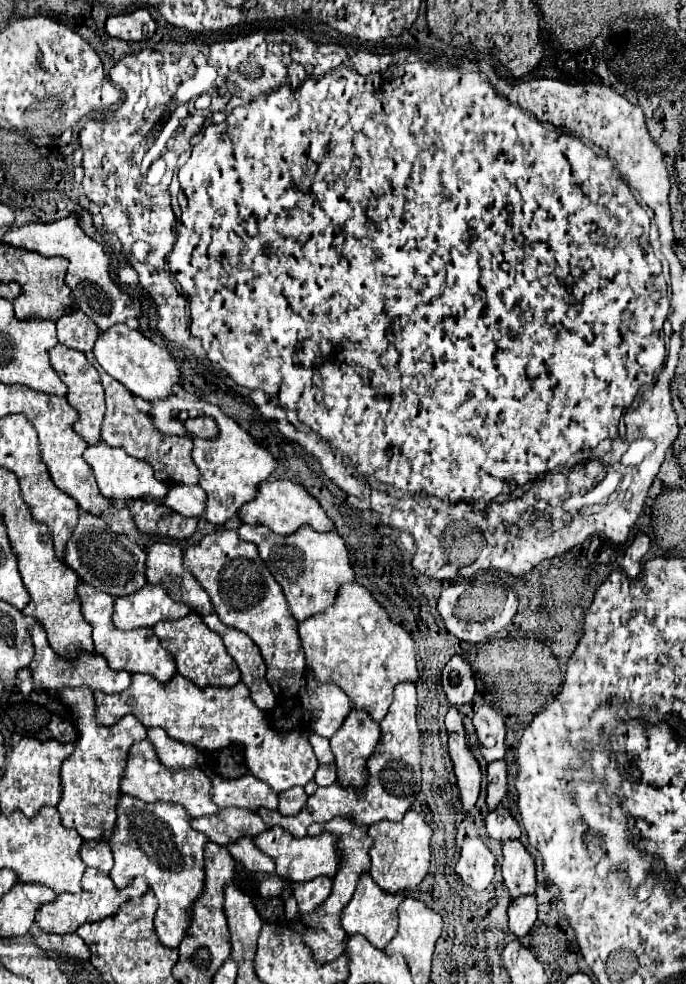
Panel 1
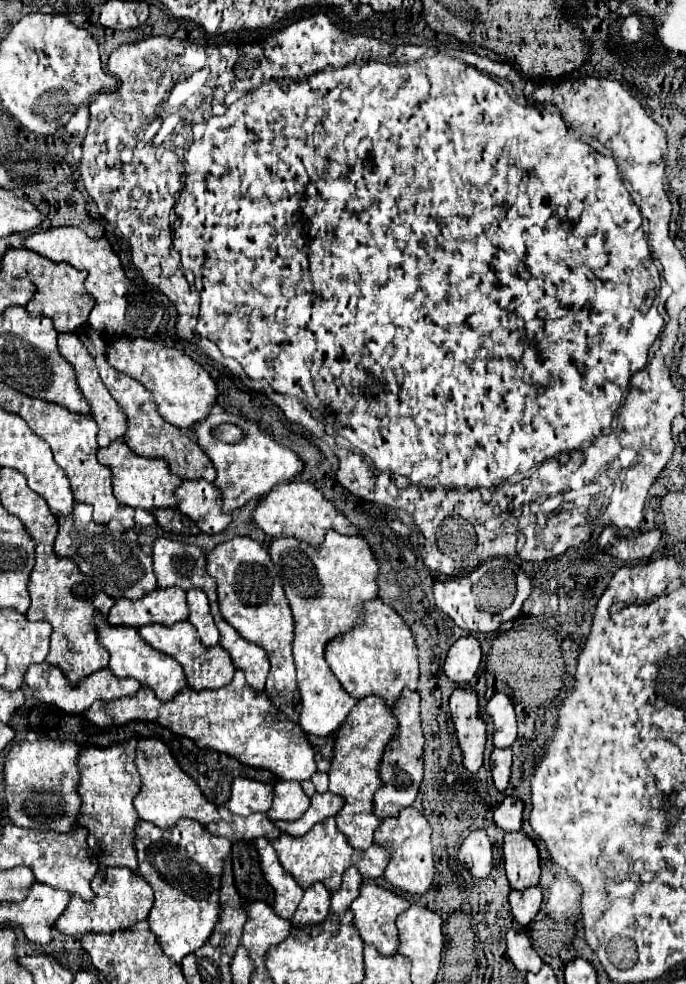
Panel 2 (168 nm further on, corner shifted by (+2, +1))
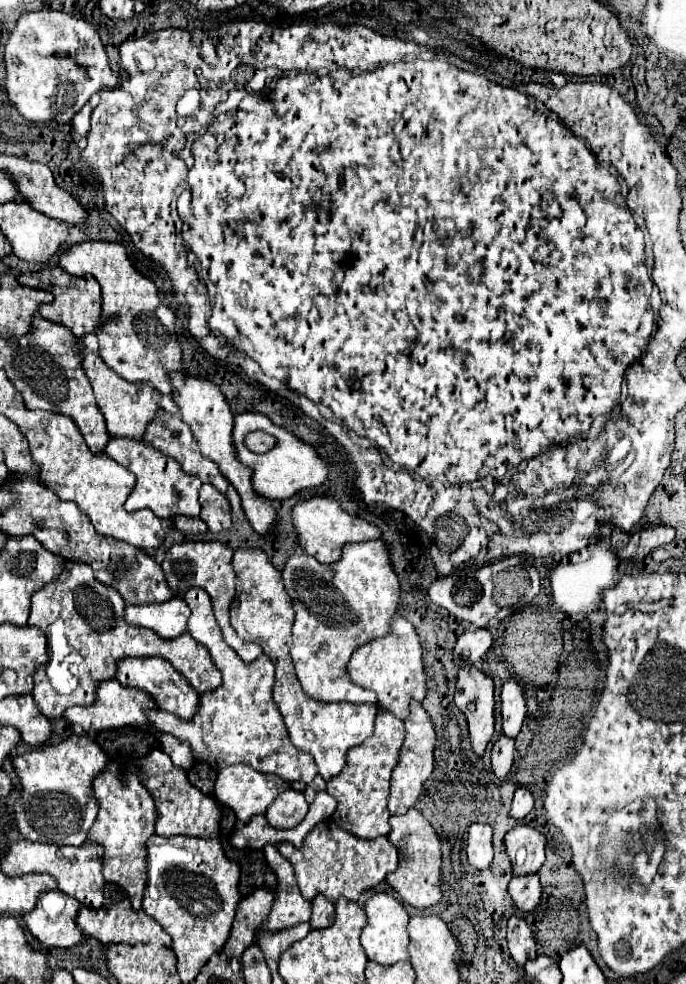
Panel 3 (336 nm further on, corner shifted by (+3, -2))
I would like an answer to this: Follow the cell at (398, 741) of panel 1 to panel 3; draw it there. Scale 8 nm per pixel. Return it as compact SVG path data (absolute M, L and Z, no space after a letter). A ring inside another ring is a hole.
M412 701L410 703L410 717L406 719L406 739L404 739L404 745L400 749L400 761L398 761L398 765L392 773L392 781L390 781L388 809L392 815L406 813L418 801L422 787L436 765L434 747L436 747L436 731L432 727L432 721L430 721L428 713L422 709L422 705Z

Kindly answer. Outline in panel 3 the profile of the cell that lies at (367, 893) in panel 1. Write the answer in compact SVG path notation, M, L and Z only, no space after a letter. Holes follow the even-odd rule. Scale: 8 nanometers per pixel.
M376 893L366 901L366 915L368 915L368 923L362 931L362 947L368 955L370 961L380 963L380 965L392 965L398 961L408 961L408 911L404 909L404 905L394 899L388 893Z

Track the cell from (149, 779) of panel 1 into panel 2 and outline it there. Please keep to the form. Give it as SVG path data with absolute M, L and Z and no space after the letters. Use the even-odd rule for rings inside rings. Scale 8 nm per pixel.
M141 738L139 740L135 766L141 776L141 788L139 788L137 798L133 800L133 806L135 806L141 820L149 820L149 822L163 826L163 828L173 826L183 816L197 820L203 826L209 822L221 820L217 806L211 804L203 796L201 788L181 770L181 766L173 758L171 750L159 738Z

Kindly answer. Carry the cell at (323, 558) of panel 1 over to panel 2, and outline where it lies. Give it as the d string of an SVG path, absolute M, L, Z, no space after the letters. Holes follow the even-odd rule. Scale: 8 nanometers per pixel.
M333 530L325 534L325 540L319 546L309 546L309 542L283 536L273 538L267 544L267 550L295 618L293 658L303 704L299 724L305 734L327 738L343 724L357 700L349 696L349 692L329 670L323 650L333 636L349 632L359 622L363 602L377 598L375 580L379 564L375 562L369 544L361 536L343 536Z

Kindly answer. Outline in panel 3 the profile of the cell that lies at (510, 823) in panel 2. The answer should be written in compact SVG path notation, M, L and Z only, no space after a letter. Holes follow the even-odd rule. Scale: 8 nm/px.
M526 787L516 789L514 793L514 801L512 801L512 809L510 809L510 817L522 821L534 807L534 797Z

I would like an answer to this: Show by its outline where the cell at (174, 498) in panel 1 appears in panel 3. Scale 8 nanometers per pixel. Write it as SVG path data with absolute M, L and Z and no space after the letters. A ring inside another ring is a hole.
M202 485L200 503L202 503L200 519L208 525L208 529L212 533L230 529L232 515L230 515L230 503L228 503L226 495L218 493L218 489L212 485Z

